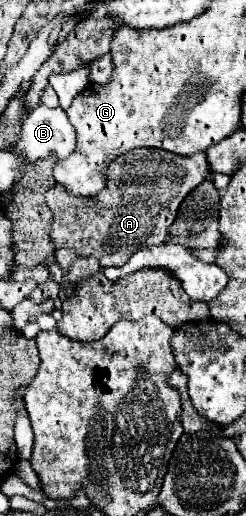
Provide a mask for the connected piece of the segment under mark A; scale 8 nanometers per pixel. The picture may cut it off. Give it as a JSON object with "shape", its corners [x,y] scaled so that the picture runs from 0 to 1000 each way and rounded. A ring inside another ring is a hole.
{"shape":[[[557,287],[451,314],[435,364],[402,380],[337,388],[329,380],[289,380],[248,357],[207,360],[183,388],[215,411],[207,469],[256,527],[321,496],[394,500],[411,519],[500,516],[565,481],[671,473],[728,395],[850,341],[833,306],[833,295],[728,302],[622,287]],[[378,457],[394,461],[394,484],[289,484],[272,477],[289,465],[297,473],[378,473]]]}

